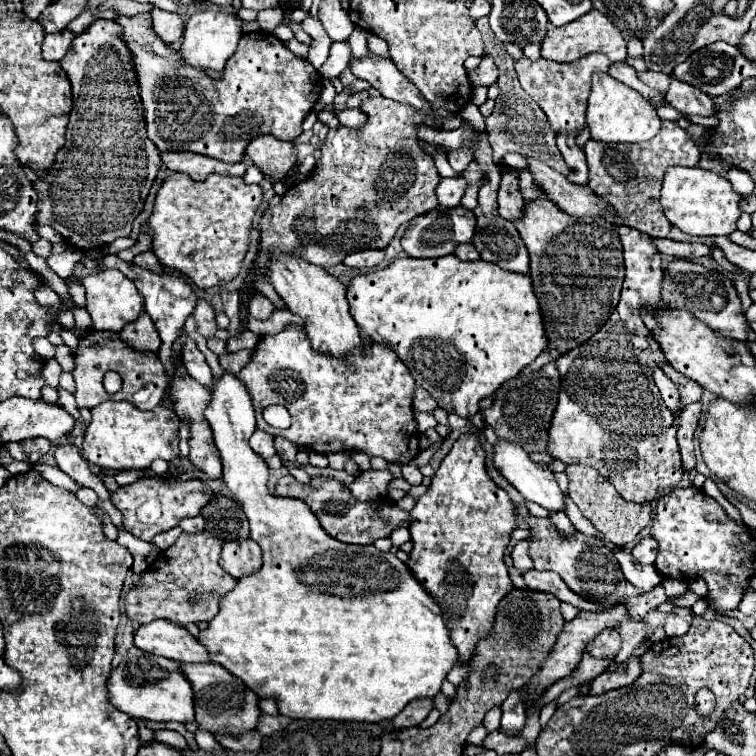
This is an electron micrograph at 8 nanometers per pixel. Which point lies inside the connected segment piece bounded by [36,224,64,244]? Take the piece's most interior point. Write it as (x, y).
(44, 231)

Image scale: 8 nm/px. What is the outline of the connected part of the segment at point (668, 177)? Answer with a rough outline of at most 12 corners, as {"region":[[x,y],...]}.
{"region":[[669,167],[665,217],[689,235],[729,235],[741,197],[715,171]]}

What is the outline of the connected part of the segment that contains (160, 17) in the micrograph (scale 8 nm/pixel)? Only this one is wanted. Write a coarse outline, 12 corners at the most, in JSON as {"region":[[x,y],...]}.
{"region":[[163,9],[151,11],[153,31],[165,43],[183,35],[183,19]]}

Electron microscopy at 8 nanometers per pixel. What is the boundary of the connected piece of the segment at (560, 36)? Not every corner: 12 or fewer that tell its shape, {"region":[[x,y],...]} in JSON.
{"region":[[597,9],[547,27],[541,57],[559,63],[587,53],[625,61],[627,41]]}

